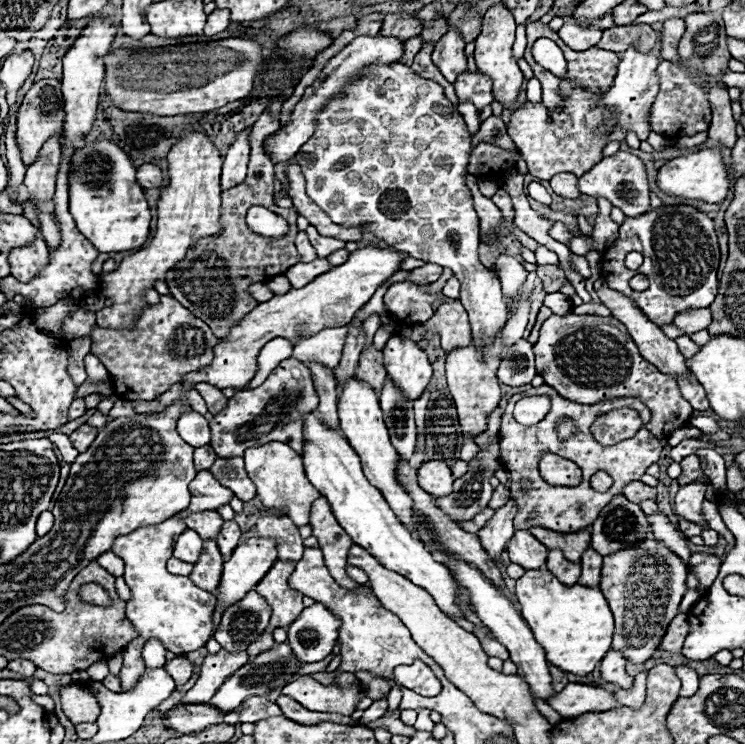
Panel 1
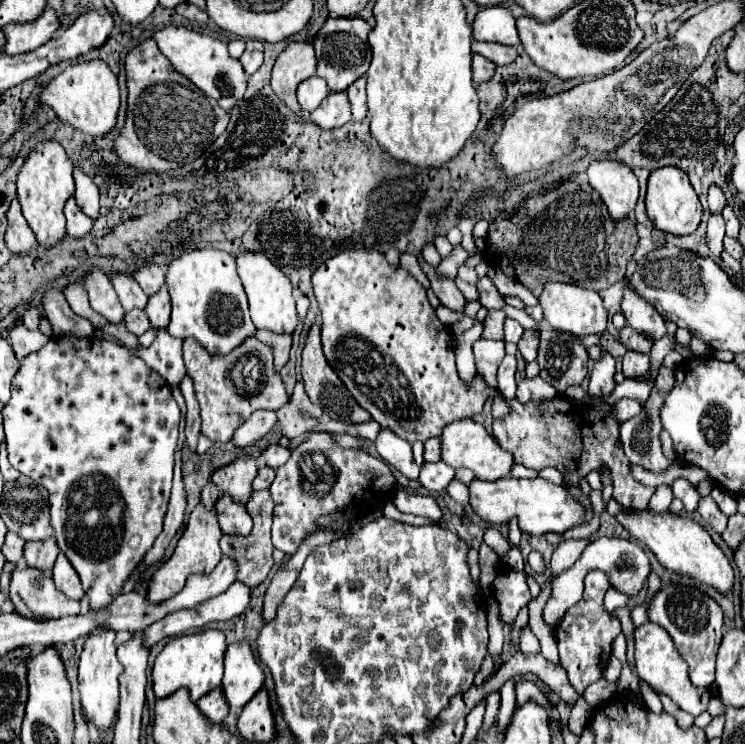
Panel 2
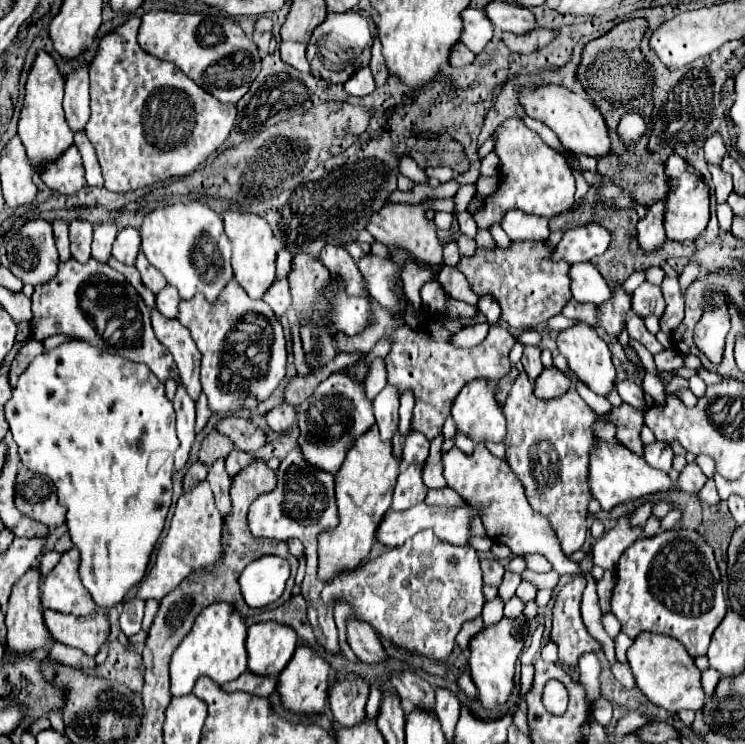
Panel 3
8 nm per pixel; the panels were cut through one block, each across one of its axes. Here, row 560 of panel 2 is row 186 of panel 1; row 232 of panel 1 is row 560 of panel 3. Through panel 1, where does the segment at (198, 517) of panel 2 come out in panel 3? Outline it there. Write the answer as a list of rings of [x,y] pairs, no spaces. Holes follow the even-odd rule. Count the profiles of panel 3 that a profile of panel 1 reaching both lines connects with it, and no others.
[[[206,480],[198,482],[192,490],[184,492],[178,498],[174,518],[172,518],[172,526],[170,526],[166,538],[162,540],[162,544],[158,548],[156,562],[150,568],[148,576],[140,582],[136,596],[142,598],[142,600],[148,600],[148,598],[162,600],[192,570],[214,564],[222,554],[222,524],[224,524],[222,514],[218,512],[216,504],[214,504],[214,496],[212,496],[212,490],[210,490]]]

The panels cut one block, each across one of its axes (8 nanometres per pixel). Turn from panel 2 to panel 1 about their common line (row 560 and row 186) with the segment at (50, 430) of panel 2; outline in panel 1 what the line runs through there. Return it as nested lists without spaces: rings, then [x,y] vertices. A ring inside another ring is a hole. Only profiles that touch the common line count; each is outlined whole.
[[[100,140],[96,144],[76,150],[76,154],[72,156],[70,170],[72,170],[70,172],[70,214],[74,216],[76,228],[100,252],[106,252],[106,254],[140,248],[148,240],[152,216],[150,216],[150,208],[146,204],[146,198],[142,194],[142,188],[136,182],[136,168],[130,164],[130,158],[126,156],[126,152],[108,140]]]

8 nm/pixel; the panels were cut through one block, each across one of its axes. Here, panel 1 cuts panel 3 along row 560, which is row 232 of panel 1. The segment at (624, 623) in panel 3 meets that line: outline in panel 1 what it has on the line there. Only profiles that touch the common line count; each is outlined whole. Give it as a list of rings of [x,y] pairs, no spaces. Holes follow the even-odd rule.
[[[660,206],[648,210],[636,218],[626,216],[620,224],[620,236],[612,248],[602,252],[600,274],[612,290],[632,298],[636,306],[658,326],[672,324],[674,316],[682,310],[708,308],[718,294],[718,238],[714,230],[714,220],[692,206]],[[628,252],[640,252],[644,264],[638,270],[628,270],[624,266],[624,256]],[[636,274],[644,274],[650,280],[650,288],[644,292],[634,292],[628,280]]]

